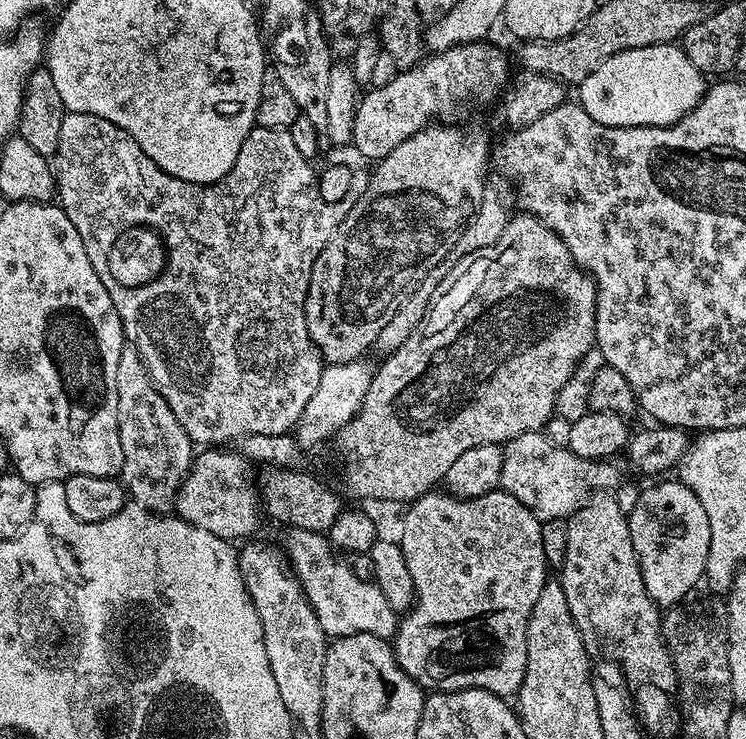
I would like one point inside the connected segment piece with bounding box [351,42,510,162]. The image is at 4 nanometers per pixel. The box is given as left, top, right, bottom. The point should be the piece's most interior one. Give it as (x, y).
(443, 83)

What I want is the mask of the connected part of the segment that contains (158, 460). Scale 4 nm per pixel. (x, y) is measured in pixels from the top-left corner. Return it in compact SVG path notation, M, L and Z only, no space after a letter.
M131 346L125 347L118 358L118 438L122 438L122 466L118 479L124 485L131 503L140 504L149 512L167 513L175 505L178 490L192 465L194 442L186 430L182 430L182 424L174 418L170 406L166 406L166 398L162 398L162 394L158 394L152 385L142 358Z

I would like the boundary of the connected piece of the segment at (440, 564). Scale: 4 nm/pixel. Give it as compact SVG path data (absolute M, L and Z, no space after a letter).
M433 490L417 500L411 501L403 509L404 521L400 524L400 537L398 543L402 554L406 558L406 567L410 570L410 578L414 578L416 599L412 607L403 613L398 624L398 631L394 637L394 651L400 662L402 671L412 677L412 681L420 685L429 693L457 692L467 688L490 690L490 694L512 698L519 693L522 678L526 674L526 658L528 657L528 619L534 610L534 602L538 602L538 594L542 594L542 586L550 579L550 569L546 562L546 554L542 554L542 521L531 512L518 498L509 492L497 490L490 494L482 494L478 498L461 500L444 490Z

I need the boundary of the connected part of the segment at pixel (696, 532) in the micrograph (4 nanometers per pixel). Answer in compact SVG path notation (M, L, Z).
M664 478L649 484L652 485L637 498L632 512L630 508L627 513L628 525L646 594L667 610L679 605L687 597L684 595L704 580L706 558L710 554L710 518L706 518L702 502L679 479Z

